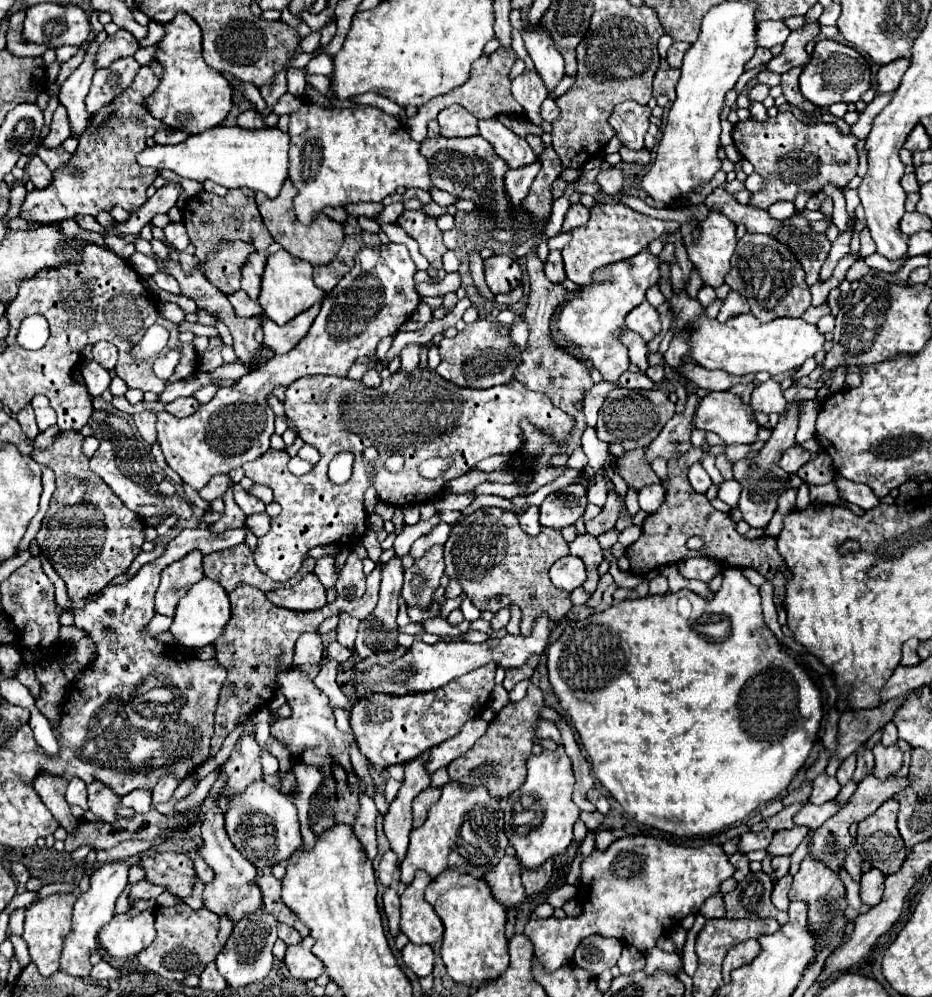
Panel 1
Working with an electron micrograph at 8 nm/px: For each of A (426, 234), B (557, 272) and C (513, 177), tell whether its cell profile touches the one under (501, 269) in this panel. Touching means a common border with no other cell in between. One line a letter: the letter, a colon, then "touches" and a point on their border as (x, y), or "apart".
A: apart
B: apart
C: apart

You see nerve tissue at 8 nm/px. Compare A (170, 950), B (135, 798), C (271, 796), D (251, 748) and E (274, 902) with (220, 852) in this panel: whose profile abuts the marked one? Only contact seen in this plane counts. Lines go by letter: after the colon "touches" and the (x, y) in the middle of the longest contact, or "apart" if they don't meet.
A: touches (212, 911)
B: apart
C: touches (234, 845)
D: touches (226, 784)
E: touches (259, 888)

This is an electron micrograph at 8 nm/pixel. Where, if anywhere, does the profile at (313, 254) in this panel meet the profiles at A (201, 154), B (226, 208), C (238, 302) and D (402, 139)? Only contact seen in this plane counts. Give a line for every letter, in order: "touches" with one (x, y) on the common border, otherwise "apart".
A: touches (267, 195)
B: touches (261, 217)
C: apart
D: touches (293, 204)

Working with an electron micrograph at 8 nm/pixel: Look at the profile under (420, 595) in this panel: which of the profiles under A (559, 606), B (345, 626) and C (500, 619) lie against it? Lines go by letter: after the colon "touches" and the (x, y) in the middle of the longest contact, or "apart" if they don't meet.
A: touches (443, 559)
B: apart
C: apart

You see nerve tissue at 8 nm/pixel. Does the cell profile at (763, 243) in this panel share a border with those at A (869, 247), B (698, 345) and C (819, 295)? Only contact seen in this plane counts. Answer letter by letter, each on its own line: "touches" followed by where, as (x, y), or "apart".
A: apart
B: touches (773, 319)
C: touches (810, 296)

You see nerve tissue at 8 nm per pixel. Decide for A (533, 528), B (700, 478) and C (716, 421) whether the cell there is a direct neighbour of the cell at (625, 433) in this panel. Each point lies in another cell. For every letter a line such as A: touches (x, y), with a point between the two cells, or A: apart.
A: apart
B: apart
C: apart

